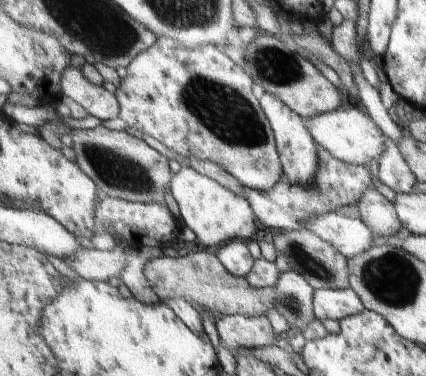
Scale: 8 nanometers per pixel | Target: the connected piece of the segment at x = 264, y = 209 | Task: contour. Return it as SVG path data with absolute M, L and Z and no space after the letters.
M318 145L318 176L316 186L302 186L288 183L283 179L270 190L251 190L246 187L247 201L252 205L256 217L269 228L274 227L281 231L307 229L306 220L356 205L367 189L375 189L375 181L367 166L356 166L337 159L325 147Z

